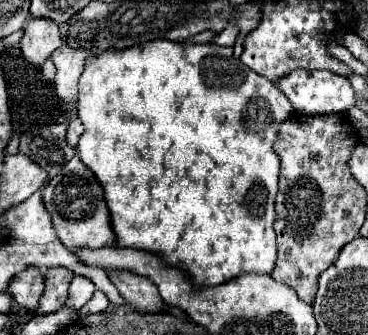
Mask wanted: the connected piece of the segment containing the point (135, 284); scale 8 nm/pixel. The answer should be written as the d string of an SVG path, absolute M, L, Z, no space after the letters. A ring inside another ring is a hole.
M107 271L107 275L119 293L127 299L129 307L143 313L157 313L159 307L163 307L159 289L143 275L135 275L131 271Z

